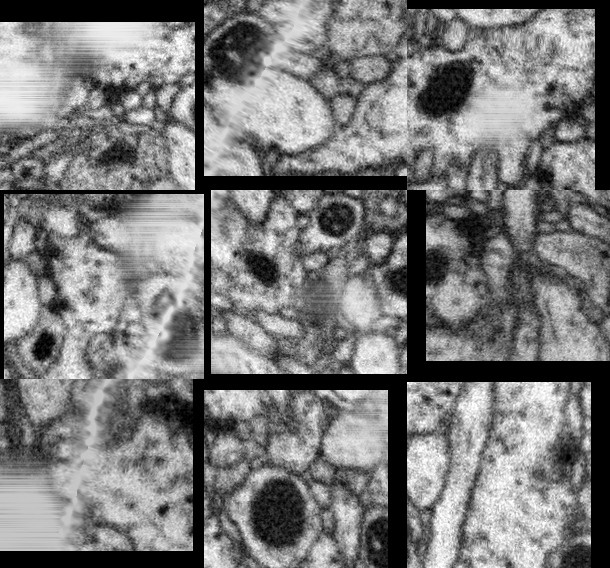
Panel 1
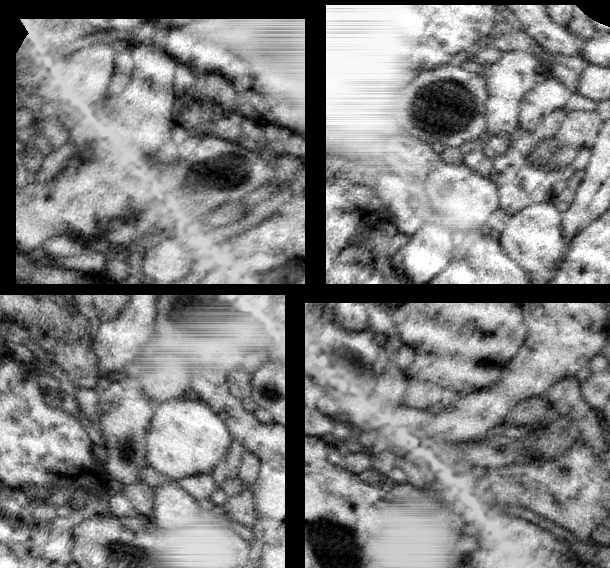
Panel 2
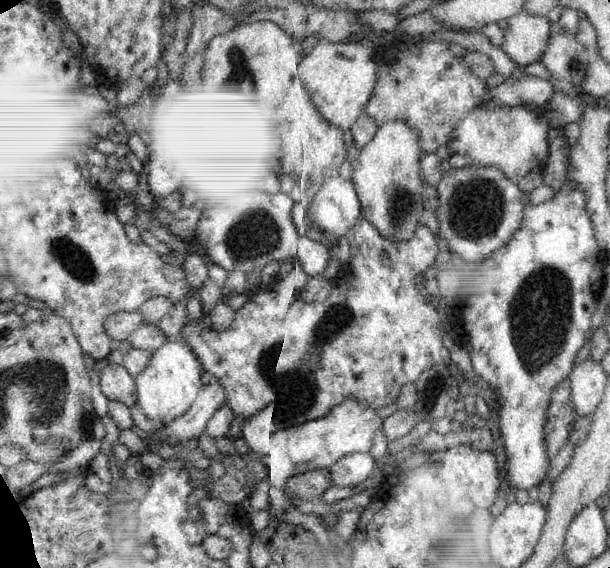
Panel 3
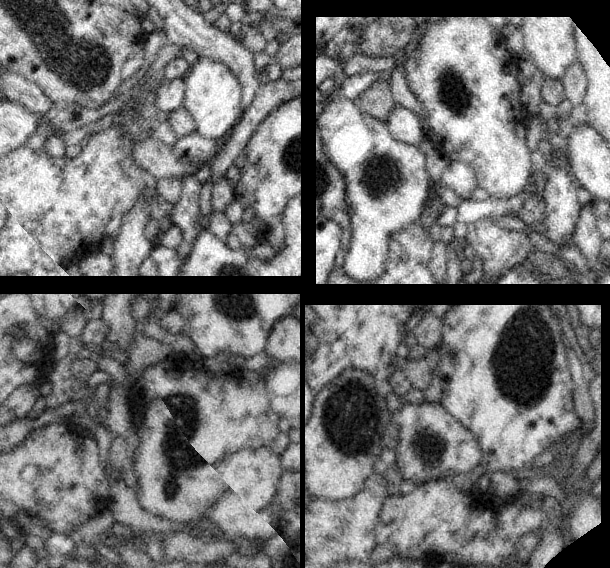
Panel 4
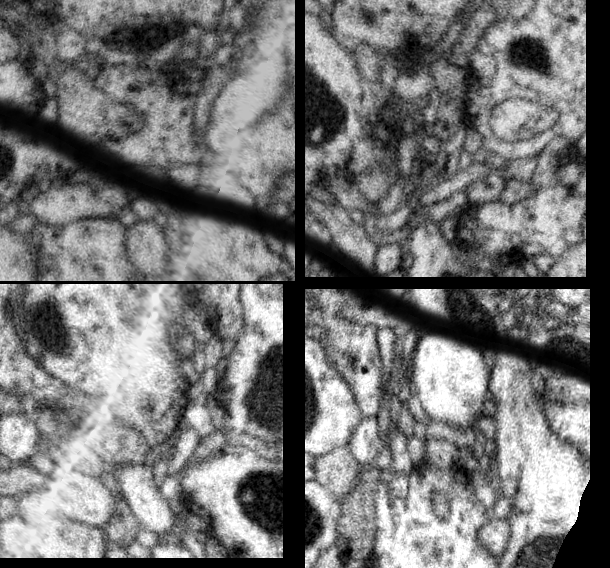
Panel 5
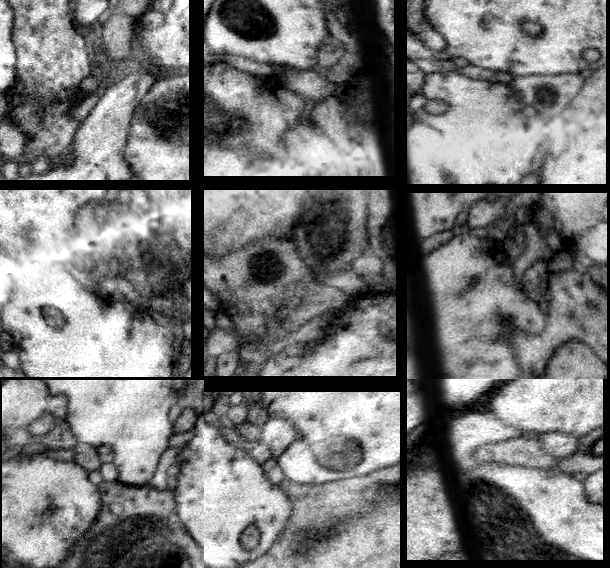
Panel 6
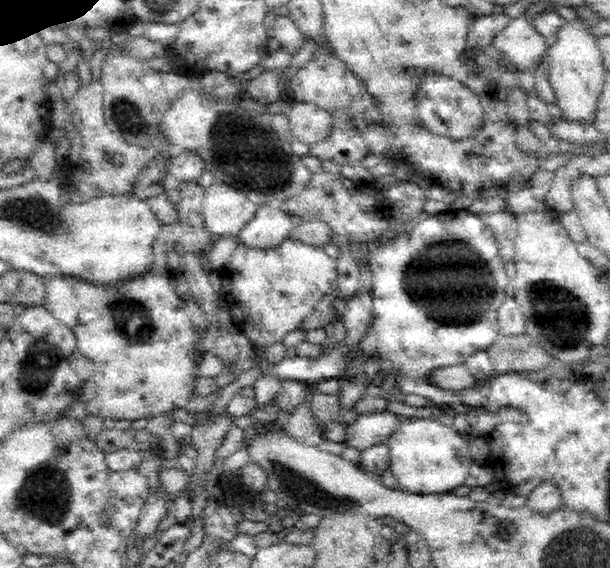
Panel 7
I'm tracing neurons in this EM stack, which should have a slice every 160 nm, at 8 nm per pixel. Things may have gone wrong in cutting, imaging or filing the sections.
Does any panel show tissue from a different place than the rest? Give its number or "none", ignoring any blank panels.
6

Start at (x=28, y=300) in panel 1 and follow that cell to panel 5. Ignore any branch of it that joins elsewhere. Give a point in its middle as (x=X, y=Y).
(x=81, y=497)

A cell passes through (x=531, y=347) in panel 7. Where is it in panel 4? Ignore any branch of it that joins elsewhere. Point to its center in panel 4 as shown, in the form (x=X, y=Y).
(x=378, y=101)

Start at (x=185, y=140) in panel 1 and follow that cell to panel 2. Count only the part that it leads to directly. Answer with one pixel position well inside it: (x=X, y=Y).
(x=116, y=343)

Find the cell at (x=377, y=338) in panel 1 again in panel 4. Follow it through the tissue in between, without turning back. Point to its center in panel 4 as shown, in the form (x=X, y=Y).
(x=292, y=390)

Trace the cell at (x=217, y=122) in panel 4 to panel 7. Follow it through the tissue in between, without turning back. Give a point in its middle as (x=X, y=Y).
(x=429, y=457)

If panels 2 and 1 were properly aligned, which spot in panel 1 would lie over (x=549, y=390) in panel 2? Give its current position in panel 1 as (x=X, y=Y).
(x=599, y=326)

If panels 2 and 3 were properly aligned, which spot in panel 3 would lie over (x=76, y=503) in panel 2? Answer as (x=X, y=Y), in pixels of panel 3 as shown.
(x=105, y=473)

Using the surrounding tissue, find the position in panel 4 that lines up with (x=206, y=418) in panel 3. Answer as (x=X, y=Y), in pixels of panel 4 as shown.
(x=255, y=88)

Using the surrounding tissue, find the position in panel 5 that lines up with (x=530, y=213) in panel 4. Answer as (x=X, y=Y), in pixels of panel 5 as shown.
(x=137, y=431)

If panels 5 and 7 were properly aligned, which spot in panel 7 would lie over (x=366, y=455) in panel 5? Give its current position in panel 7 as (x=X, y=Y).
(x=490, y=377)

